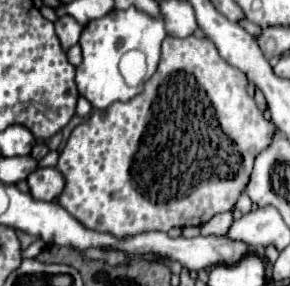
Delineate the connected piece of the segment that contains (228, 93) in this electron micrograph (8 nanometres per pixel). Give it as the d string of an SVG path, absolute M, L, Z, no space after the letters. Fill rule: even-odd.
M168 36L162 44L162 58L160 58L160 66L156 70L156 74L144 84L144 92L138 94L136 98L128 100L128 102L116 102L104 110L94 110L94 114L82 122L80 126L76 126L58 158L56 170L62 172L64 176L64 190L58 196L60 198L60 206L64 206L72 216L80 218L80 222L84 222L86 226L92 226L92 230L108 230L110 234L116 236L124 236L124 234L140 234L144 230L160 230L160 232L168 232L170 228L178 226L202 226L204 222L208 222L212 216L220 214L220 212L228 212L234 208L238 196L244 192L244 188L248 186L248 178L254 166L256 156L268 148L268 144L272 144L272 136L274 136L274 124L270 120L266 120L260 112L260 108L256 106L254 98L248 94L248 78L242 70L230 66L228 62L224 62L216 50L216 46L212 46L212 40L208 38L196 38L196 36L186 36L186 38L172 38ZM192 78L196 80L198 88L204 88L206 96L210 98L210 104L214 106L214 110L202 110L202 96L194 96L194 86L192 86Z

